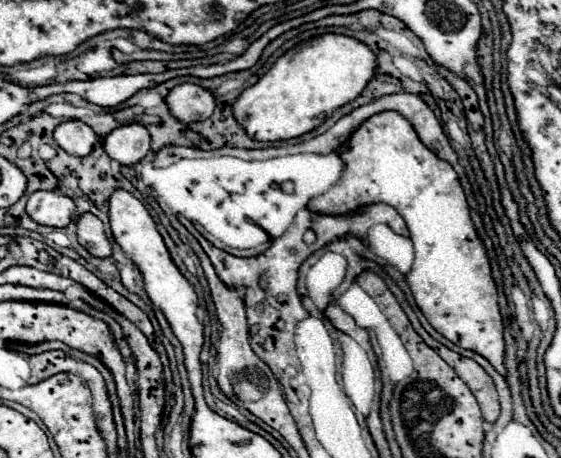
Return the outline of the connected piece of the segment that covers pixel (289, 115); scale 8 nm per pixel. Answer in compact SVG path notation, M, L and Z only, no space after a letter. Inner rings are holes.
M324 34L308 42L304 48L288 50L280 56L274 66L250 88L246 88L232 114L242 124L252 140L290 140L318 128L332 112L352 102L374 76L374 52L350 38L340 34Z

